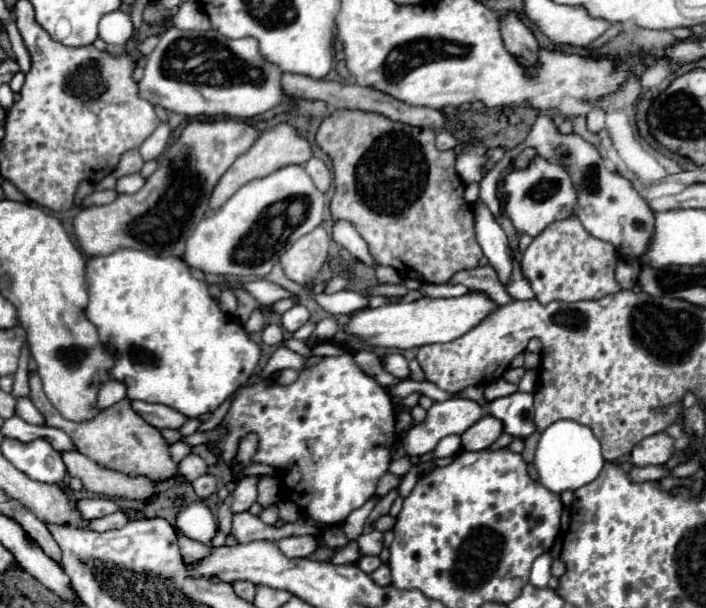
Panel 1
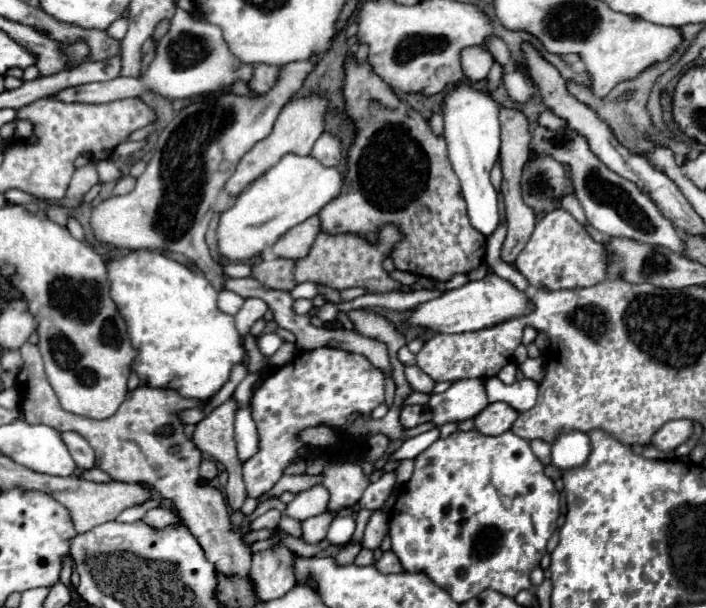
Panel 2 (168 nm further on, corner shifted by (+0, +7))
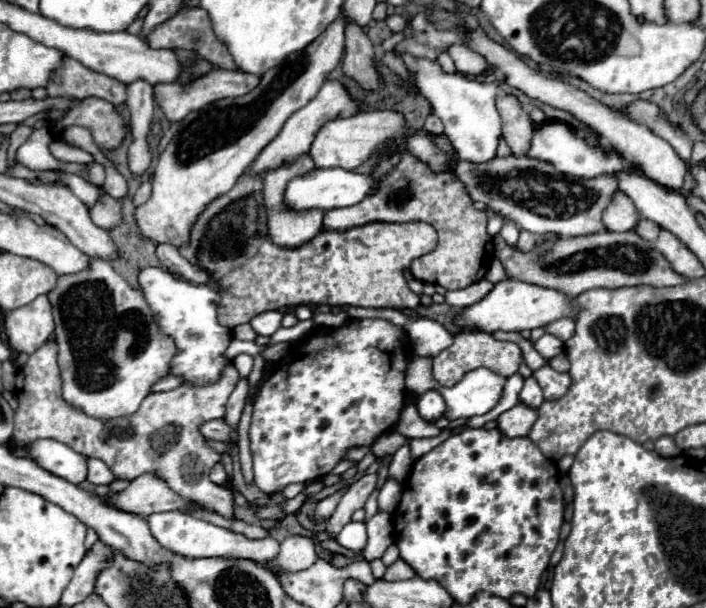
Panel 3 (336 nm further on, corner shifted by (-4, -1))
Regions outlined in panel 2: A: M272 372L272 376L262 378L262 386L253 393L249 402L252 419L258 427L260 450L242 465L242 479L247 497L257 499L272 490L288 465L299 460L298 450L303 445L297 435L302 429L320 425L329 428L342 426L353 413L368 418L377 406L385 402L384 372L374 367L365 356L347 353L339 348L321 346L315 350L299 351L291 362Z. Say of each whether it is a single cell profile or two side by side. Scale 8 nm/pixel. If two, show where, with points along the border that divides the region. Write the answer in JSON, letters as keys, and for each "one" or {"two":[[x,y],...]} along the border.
{"A":"one"}

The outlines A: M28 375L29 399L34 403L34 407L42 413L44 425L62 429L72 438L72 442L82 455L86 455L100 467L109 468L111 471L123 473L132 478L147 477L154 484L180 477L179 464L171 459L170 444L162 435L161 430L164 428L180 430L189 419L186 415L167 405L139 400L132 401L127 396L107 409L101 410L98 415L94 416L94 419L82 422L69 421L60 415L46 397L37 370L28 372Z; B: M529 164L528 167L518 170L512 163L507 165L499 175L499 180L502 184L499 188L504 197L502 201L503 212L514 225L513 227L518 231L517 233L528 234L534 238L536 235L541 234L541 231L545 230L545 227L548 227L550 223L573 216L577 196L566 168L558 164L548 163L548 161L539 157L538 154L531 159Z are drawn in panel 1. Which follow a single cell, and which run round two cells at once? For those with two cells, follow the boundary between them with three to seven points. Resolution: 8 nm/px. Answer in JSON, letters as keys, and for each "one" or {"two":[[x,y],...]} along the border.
{"A":{"two":[[132,401],[130,403],[131,406],[144,419],[160,430]]},"B":"one"}

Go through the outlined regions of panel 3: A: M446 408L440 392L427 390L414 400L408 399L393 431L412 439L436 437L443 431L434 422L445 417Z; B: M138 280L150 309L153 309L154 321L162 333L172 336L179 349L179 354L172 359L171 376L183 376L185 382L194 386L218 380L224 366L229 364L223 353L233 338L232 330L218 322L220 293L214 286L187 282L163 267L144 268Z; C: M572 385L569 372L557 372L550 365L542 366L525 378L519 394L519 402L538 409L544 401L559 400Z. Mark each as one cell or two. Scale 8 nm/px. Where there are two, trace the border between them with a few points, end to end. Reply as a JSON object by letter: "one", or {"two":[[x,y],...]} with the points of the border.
{"A":{"two":[[414,400],[413,402],[418,413],[424,419],[433,423]]},"B":"one","C":{"two":[[533,374],[540,387],[545,400]]}}

